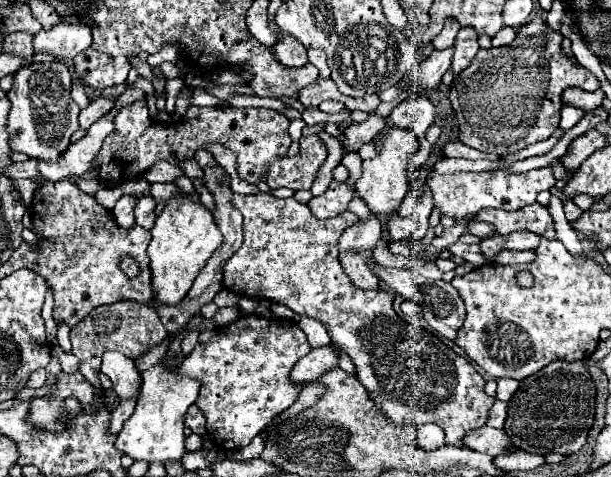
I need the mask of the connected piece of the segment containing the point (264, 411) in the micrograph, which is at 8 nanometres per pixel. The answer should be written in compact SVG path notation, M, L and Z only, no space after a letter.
M256 314L242 316L230 326L218 328L216 338L198 344L180 366L182 376L202 382L196 406L206 416L208 436L220 450L248 446L252 438L268 426L268 420L292 406L300 394L290 380L290 368L310 352L302 328L294 320L264 320Z

